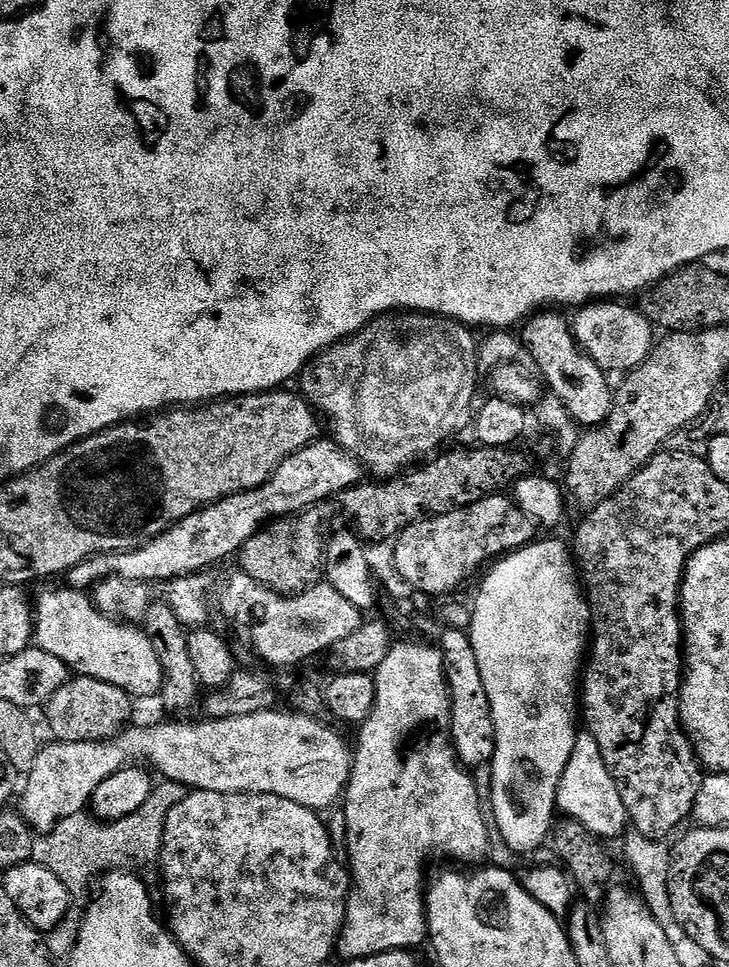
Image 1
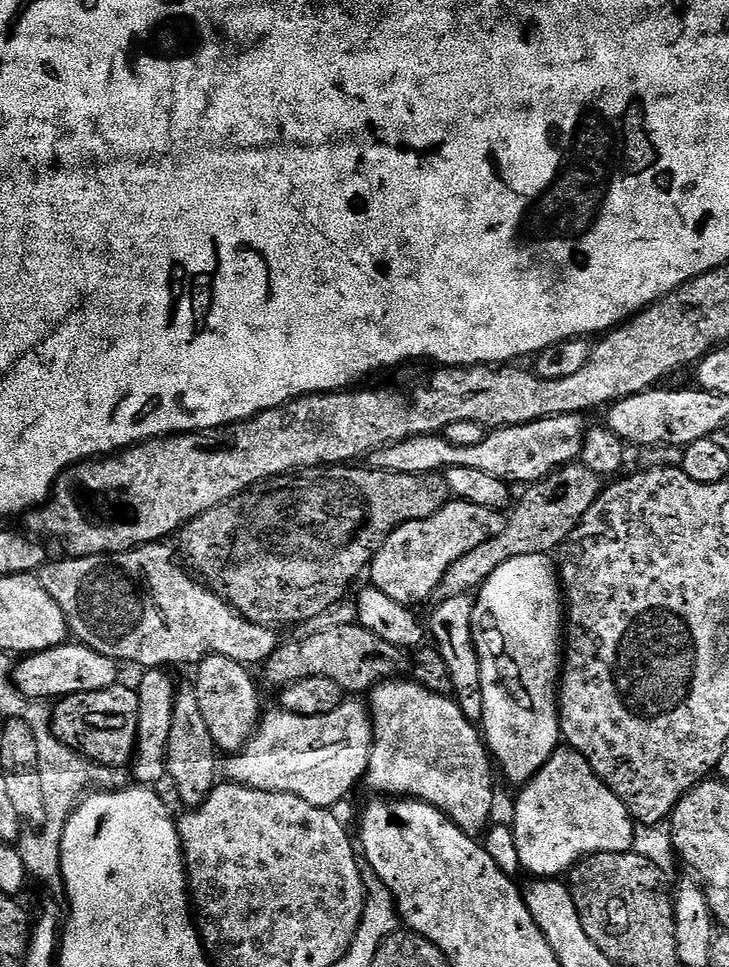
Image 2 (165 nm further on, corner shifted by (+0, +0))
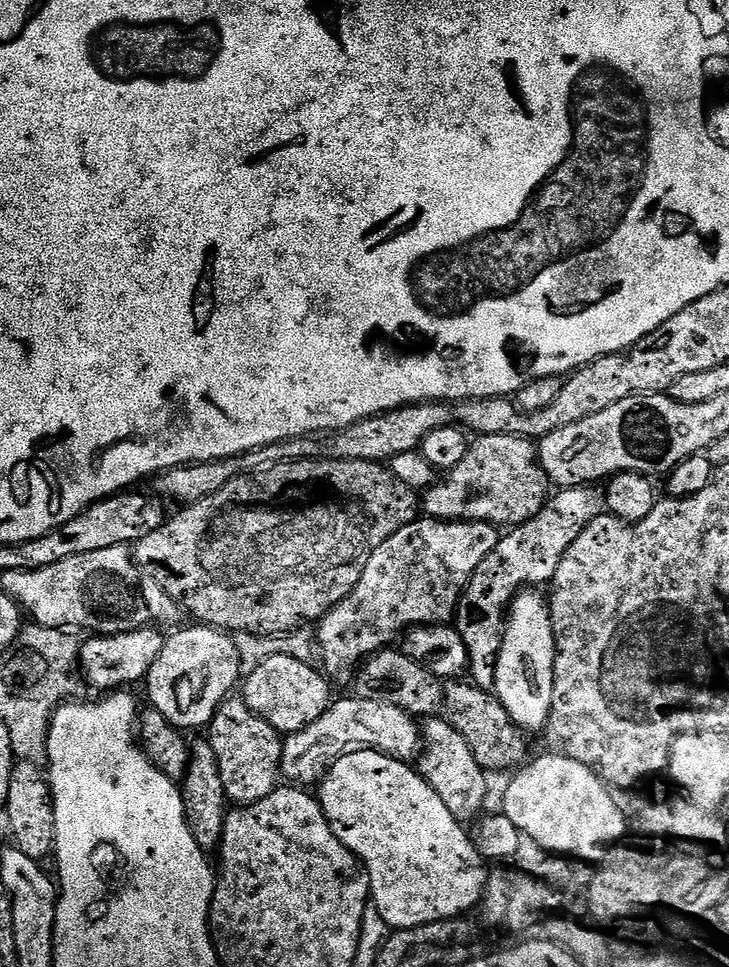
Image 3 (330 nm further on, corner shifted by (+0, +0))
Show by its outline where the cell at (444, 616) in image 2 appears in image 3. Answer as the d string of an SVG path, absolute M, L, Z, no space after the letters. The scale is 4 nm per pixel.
M599 487L559 489L537 516L531 516L526 523L508 530L512 532L505 531L494 550L482 558L456 603L454 617L454 627L458 634L462 634L462 642L466 644L471 683L479 688L495 689L496 658L500 653L506 613L513 597L524 585L544 586L551 582L558 570L558 562L572 540L593 516L601 515L601 512L602 492Z

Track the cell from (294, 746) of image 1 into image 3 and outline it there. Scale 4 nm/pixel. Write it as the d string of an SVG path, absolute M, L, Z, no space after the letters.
M372 696L337 699L328 711L323 712L314 722L310 722L310 726L306 726L301 732L291 733L284 740L280 759L281 773L285 777L289 776L292 779L289 781L297 785L315 785L332 761L344 755L353 746L375 748L378 752L393 756L395 760L411 761L422 747L421 725L415 715L405 712L399 704L388 698L380 699L384 700L375 700Z

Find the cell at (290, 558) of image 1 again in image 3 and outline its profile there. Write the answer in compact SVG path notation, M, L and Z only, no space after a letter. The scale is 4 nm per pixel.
M288 460L285 464L272 464L261 472L244 472L241 476L229 475L228 480L217 492L204 496L183 505L181 512L176 512L165 519L158 530L146 534L141 540L135 541L134 559L136 564L181 609L184 608L193 616L192 620L201 625L211 625L225 633L233 634L238 631L248 631L261 638L278 637L301 627L302 622L319 622L330 609L342 602L352 592L352 587L358 582L360 570L365 560L374 549L380 545L389 534L396 532L413 519L418 512L417 489L406 486L392 473L391 467L385 466L379 460Z

